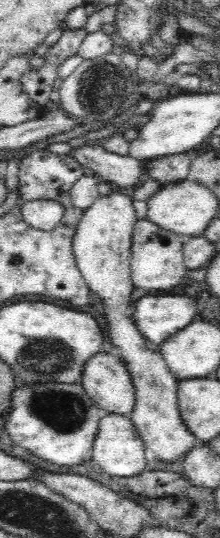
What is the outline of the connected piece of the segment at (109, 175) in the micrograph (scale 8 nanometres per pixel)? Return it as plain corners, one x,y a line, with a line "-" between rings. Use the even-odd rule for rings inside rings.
82,145
72,149
68,156
72,156
83,168
92,169
99,180
118,188
134,188
138,177
143,174
140,160
106,151
104,146

